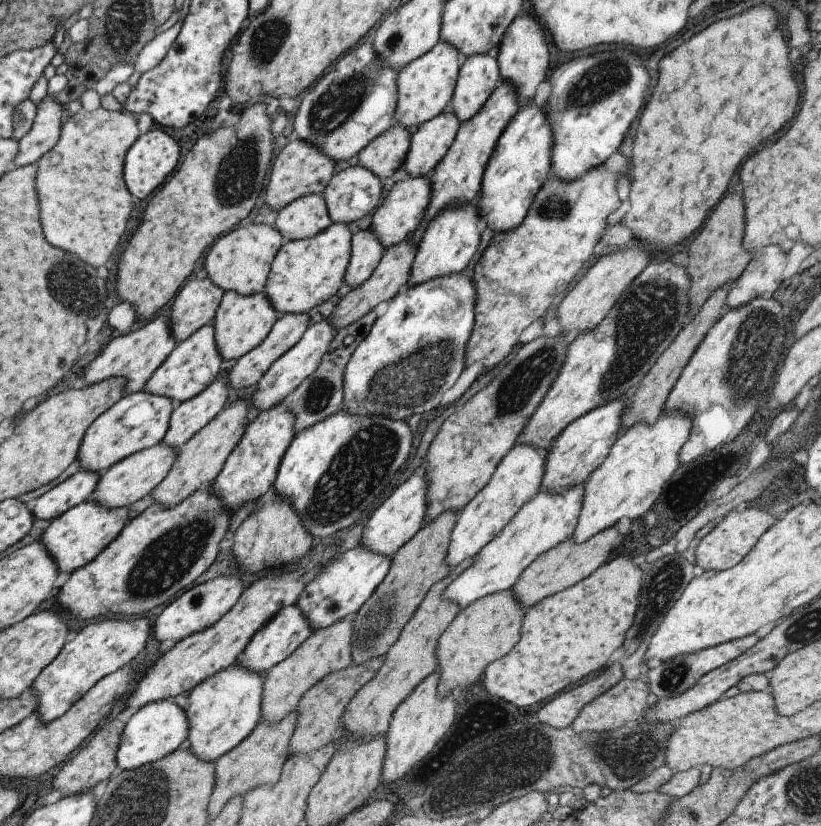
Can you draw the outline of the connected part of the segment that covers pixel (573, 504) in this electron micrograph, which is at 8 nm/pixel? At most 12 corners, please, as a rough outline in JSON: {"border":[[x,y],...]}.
{"border":[[584,483],[533,498],[440,596],[462,611],[509,591],[570,538]]}

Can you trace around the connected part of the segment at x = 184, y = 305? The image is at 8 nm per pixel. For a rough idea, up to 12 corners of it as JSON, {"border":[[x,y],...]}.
{"border":[[202,274],[173,297],[175,344],[211,324],[224,292]]}

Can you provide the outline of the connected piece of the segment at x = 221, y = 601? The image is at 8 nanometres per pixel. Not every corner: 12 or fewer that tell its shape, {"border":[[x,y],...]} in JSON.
{"border":[[238,576],[193,586],[152,621],[157,642],[179,642],[236,604]]}

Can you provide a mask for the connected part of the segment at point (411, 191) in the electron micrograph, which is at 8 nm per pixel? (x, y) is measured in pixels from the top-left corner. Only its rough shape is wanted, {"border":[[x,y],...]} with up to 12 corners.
{"border":[[431,173],[393,184],[368,229],[386,249],[412,233]]}

